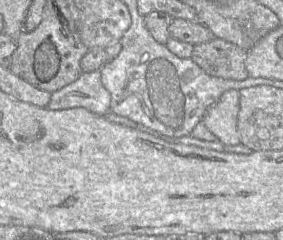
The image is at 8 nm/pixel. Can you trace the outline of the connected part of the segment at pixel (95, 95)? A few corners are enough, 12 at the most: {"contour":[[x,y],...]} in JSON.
{"contour":[[100,71],[51,93],[50,110],[84,108],[105,116],[111,95]]}

